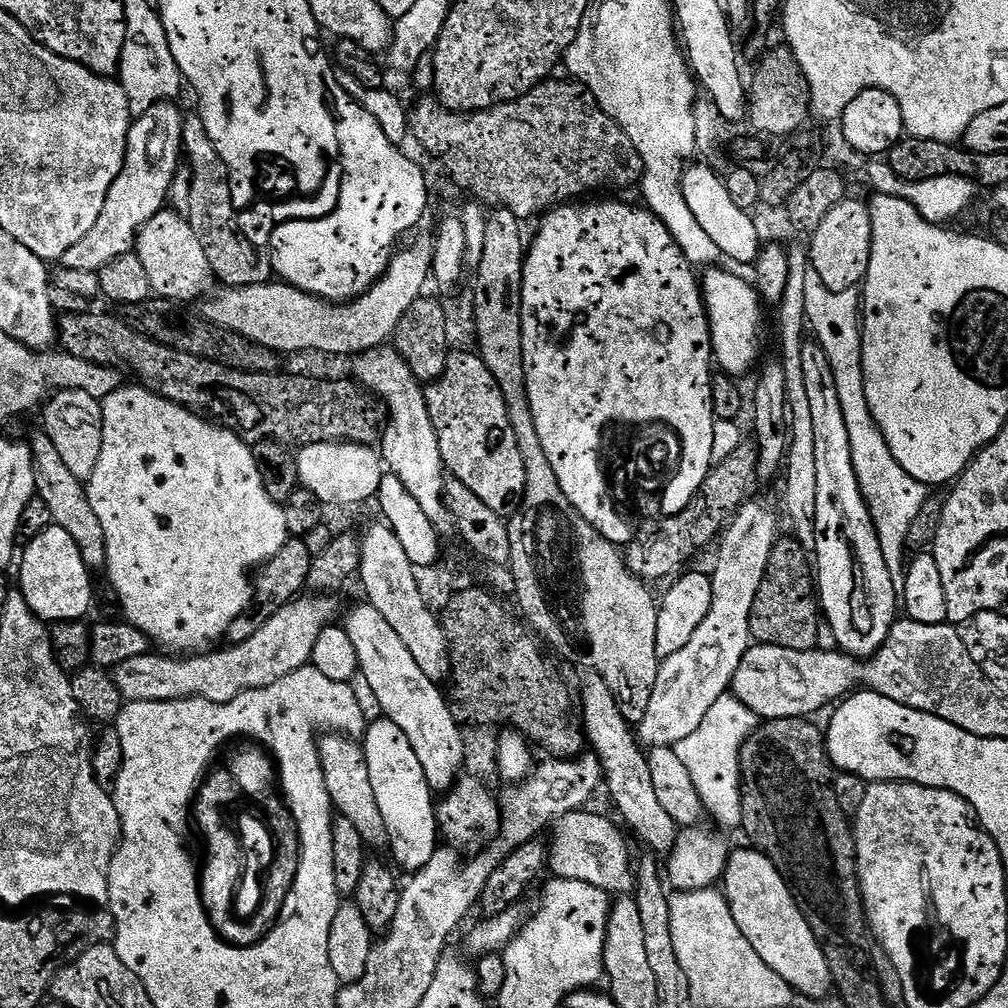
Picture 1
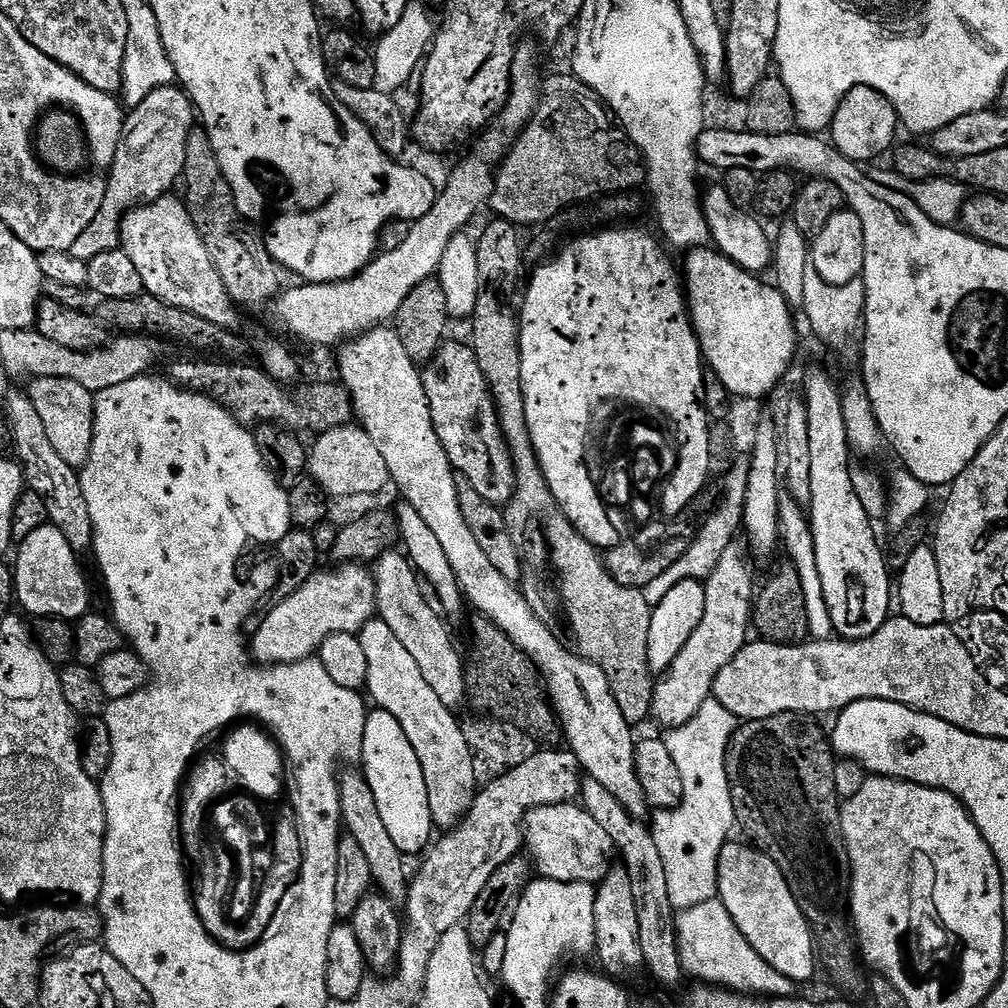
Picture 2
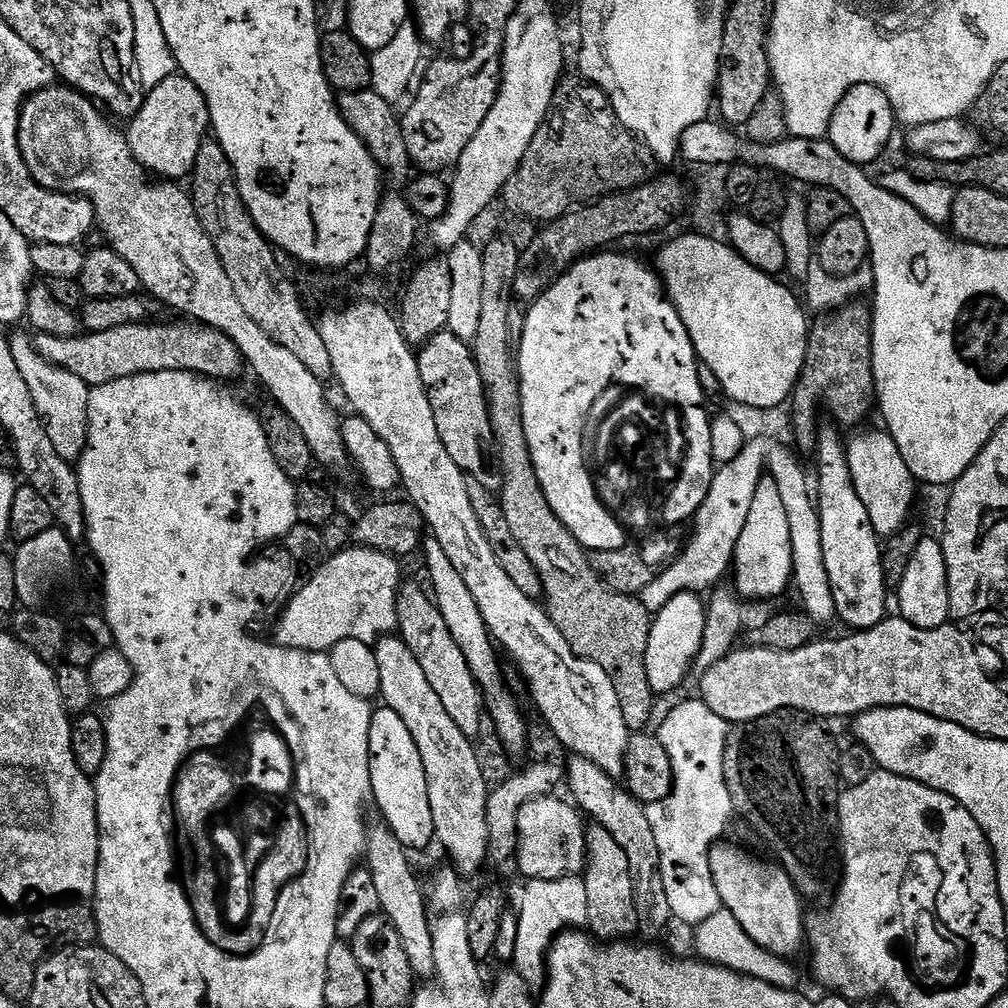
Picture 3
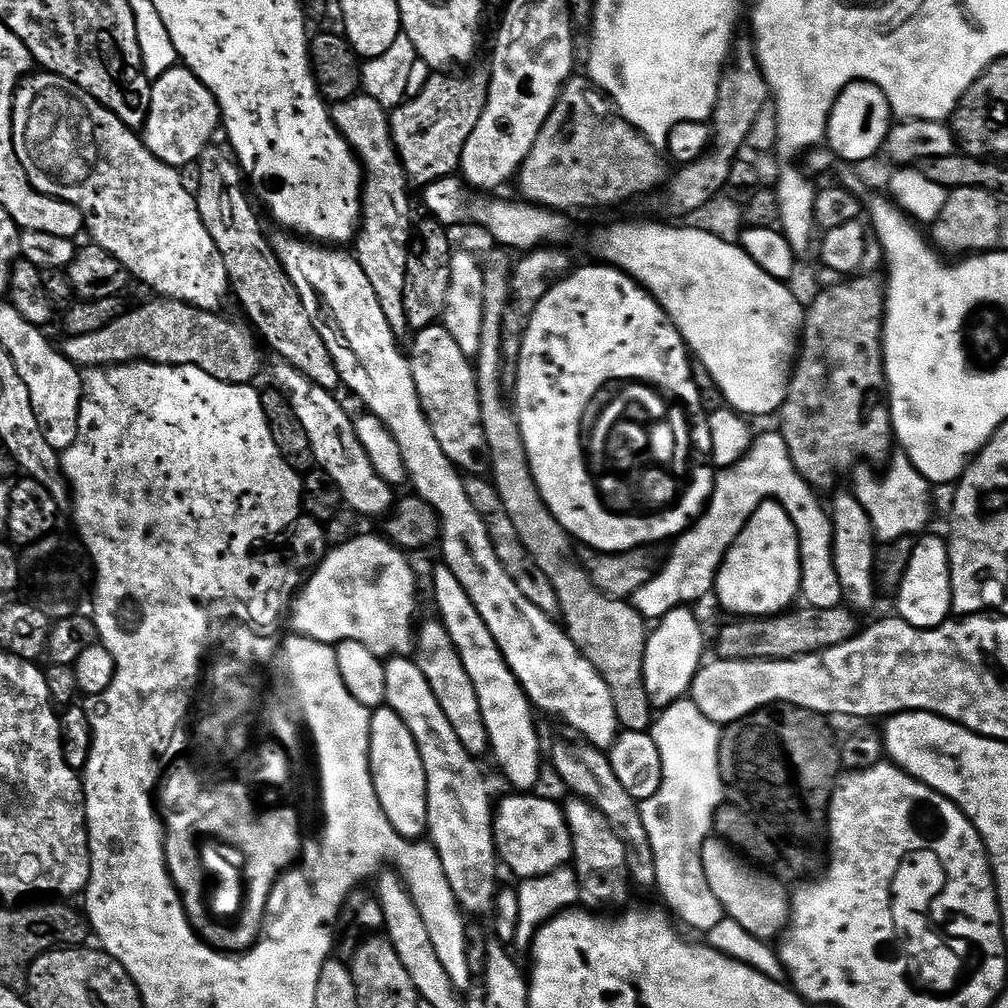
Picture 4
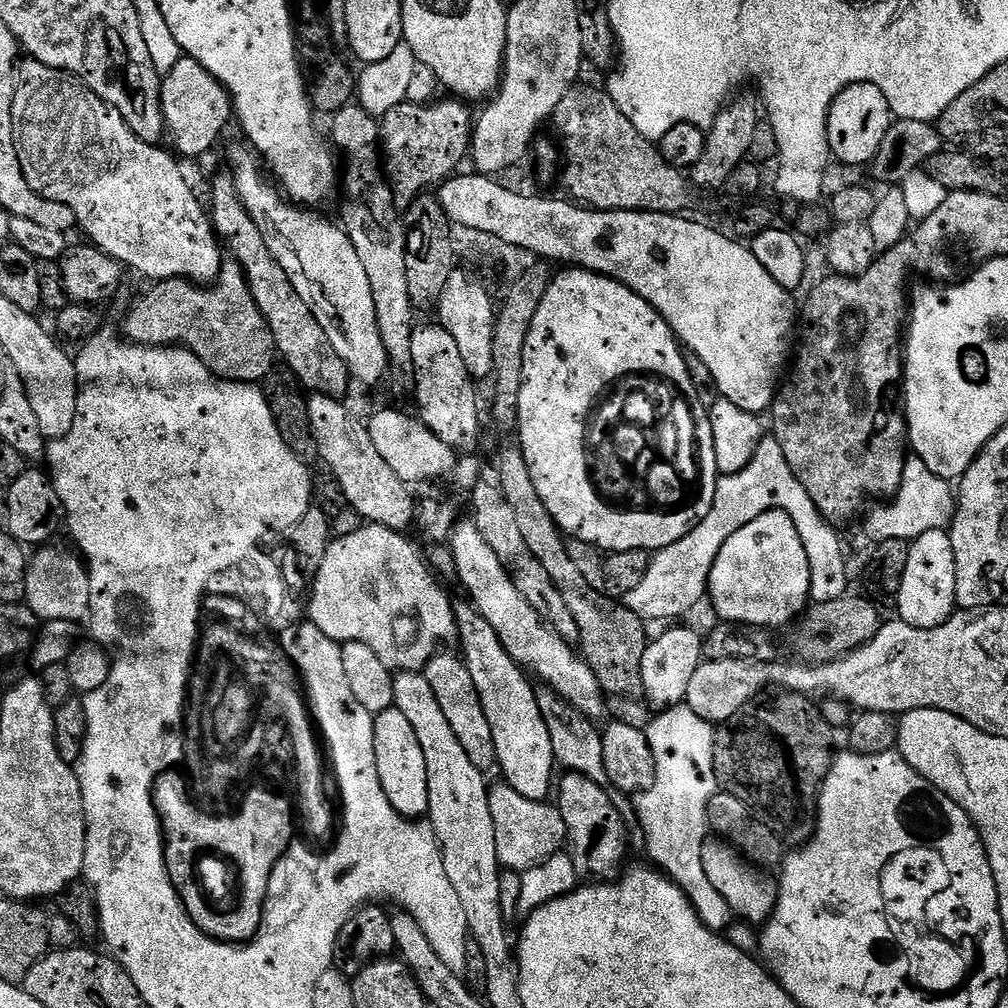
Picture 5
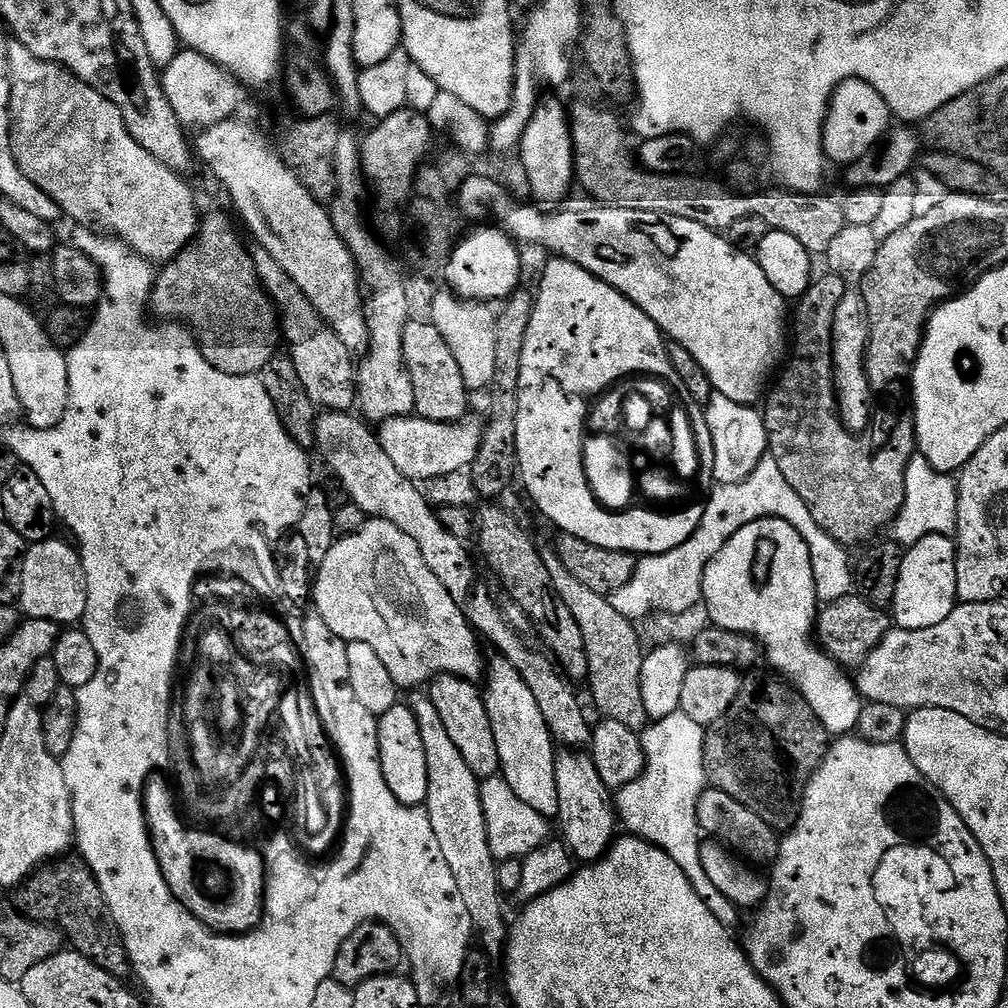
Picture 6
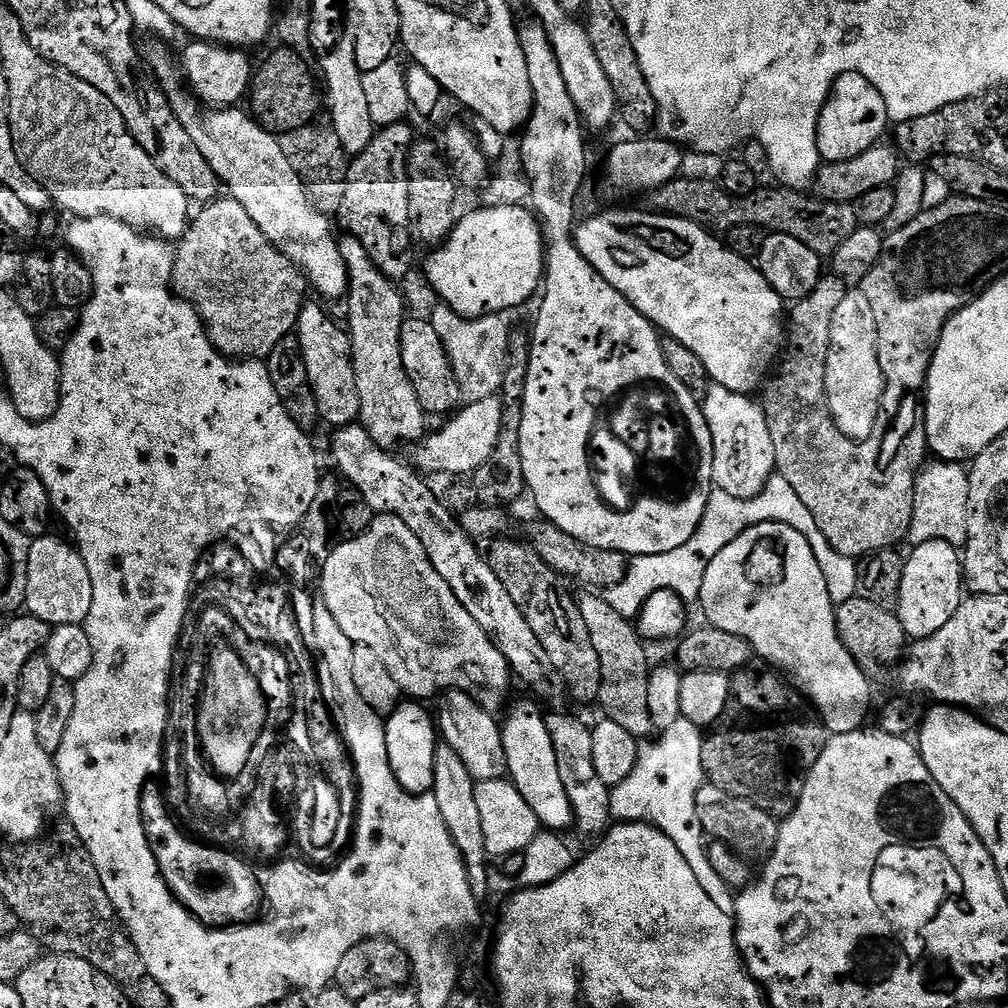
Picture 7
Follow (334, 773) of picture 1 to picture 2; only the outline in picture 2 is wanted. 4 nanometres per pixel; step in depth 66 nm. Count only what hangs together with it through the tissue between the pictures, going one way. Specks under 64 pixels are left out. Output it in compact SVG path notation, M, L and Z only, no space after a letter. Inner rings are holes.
M341 771L338 776L340 785L340 816L347 835L353 836L362 845L362 851L370 861L372 879L378 885L379 891L393 902L404 902L408 899L408 886L410 883L410 872L404 869L406 857L404 853L394 846L390 839L390 833L382 818L378 814L378 805L374 802L374 794L366 782L363 771L356 772Z

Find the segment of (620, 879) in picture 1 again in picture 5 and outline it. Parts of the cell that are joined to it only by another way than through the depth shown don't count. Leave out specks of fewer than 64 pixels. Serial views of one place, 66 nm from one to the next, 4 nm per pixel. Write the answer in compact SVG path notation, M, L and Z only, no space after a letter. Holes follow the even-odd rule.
M503 782L493 783L488 789L488 801L490 802L490 818L494 818L494 846L498 850L501 869L523 873L553 856L555 852L565 847L568 835L566 834L566 822L562 822L562 814L555 803L542 800L522 798L518 790L514 790L509 784Z

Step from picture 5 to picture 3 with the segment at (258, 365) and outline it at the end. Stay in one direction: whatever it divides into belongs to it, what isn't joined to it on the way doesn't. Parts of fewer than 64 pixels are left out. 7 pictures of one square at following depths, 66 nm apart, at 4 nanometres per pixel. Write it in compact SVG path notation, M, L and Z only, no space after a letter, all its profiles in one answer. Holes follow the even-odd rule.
M187 318L176 319L180 320L173 324L127 324L118 326L118 330L89 332L70 339L37 335L34 343L47 364L82 378L89 386L151 372L193 372L213 382L228 382L224 380L232 380L246 372L244 355L225 332Z

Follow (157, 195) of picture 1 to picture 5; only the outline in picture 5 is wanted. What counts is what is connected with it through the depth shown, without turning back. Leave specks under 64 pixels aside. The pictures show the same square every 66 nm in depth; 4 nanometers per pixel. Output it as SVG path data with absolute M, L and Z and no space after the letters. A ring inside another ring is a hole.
M187 58L180 59L174 70L163 73L160 105L167 139L172 139L171 147L181 157L206 155L215 146L216 139L223 134L228 119L231 121L234 116L232 97L228 91L198 61Z

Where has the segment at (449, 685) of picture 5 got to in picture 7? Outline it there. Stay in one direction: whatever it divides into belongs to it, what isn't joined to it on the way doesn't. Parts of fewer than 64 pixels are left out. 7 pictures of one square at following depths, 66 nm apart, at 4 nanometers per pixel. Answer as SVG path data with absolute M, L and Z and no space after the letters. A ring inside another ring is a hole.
M464 692L443 693L439 697L440 716L438 712L438 732L443 743L458 754L462 760L462 766L470 770L472 779L479 782L481 780L502 780L508 776L508 759L506 750L502 742L502 728L497 717L488 712L480 703L467 696Z

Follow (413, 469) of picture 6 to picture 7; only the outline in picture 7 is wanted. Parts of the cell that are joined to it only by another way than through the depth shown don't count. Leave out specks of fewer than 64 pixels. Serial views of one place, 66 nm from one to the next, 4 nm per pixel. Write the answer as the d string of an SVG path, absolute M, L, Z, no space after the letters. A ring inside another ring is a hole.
M497 397L476 400L461 407L446 426L431 435L429 433L418 445L415 467L425 475L450 473L461 478L475 475L477 469L490 458L497 446L501 430L503 407Z

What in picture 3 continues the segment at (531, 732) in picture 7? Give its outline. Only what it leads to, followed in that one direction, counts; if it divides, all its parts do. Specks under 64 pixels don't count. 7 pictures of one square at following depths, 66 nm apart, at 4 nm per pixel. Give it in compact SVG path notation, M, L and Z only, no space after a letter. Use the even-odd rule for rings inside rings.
M433 538L425 539L422 544L423 556L424 564L428 567L428 580L432 583L430 595L436 601L438 610L446 621L446 627L450 629L450 634L454 634L454 642L458 642L458 650L462 650L466 658L466 666L470 666L470 674L474 674L484 694L487 719L496 727L496 736L500 739L501 746L510 755L520 756L528 744L528 724L520 713L519 702L508 693L508 688L504 685L504 672L500 669L499 658L496 657L498 648L483 620L478 603L475 602L469 587L458 574L457 568L453 567L453 563L449 561L449 556L442 550L439 542Z

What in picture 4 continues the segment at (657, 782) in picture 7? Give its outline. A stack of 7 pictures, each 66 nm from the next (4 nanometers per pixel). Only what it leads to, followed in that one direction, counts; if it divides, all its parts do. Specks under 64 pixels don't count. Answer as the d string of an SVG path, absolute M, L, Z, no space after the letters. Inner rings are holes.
M685 698L663 709L650 731L662 758L662 786L658 786L654 798L639 801L639 805L642 826L650 834L650 850L654 850L656 888L681 925L707 934L725 918L722 902L714 898L714 890L710 890L702 870L702 846L713 835L716 811L726 800L724 779L720 776L722 728L710 722L691 698Z

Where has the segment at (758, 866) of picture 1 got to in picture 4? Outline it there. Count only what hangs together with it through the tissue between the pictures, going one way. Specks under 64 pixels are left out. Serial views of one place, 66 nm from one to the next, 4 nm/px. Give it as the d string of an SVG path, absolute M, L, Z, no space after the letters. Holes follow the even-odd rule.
M709 838L702 846L702 870L706 874L706 882L710 882L710 890L714 890L714 898L722 902L725 917L738 922L738 925L748 930L754 938L772 942L787 928L790 919L789 889L784 889L774 877L767 876L764 873L767 871L749 863L732 845L719 838Z

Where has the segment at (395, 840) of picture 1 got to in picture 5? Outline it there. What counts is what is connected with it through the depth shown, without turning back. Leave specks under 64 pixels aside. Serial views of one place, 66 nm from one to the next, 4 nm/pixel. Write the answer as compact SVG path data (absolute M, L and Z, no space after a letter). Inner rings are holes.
M395 706L387 708L384 712L377 712L374 716L374 758L378 766L378 778L382 782L382 790L400 816L407 818L424 818L428 814L428 771L426 770L426 757L422 754L422 746L414 735L414 726L410 726L406 714Z

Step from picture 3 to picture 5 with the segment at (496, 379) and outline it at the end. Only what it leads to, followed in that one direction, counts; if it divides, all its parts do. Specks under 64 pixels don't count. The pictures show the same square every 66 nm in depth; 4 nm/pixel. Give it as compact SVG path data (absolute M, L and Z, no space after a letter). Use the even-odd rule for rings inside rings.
M519 447L504 448L497 454L496 476L506 502L510 502L514 510L514 519L522 530L522 538L526 538L526 546L530 546L530 554L542 562L546 574L550 574L550 582L558 586L558 594L562 594L574 622L578 624L579 651L590 670L594 670L594 678L598 678L598 686L604 691L610 716L612 712L611 719L618 724L647 729L650 709L642 686L642 658L650 643L650 636L644 633L645 621L635 616L623 603L598 594L598 590L591 588L586 578L578 574L578 566L574 566L568 553L565 533L554 522L550 510L546 510L542 498L538 498L534 478L530 478L530 466L526 466L526 458Z

